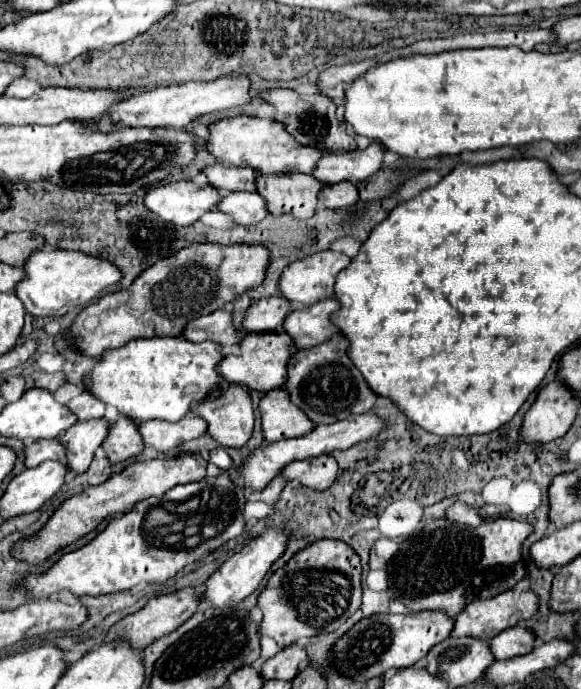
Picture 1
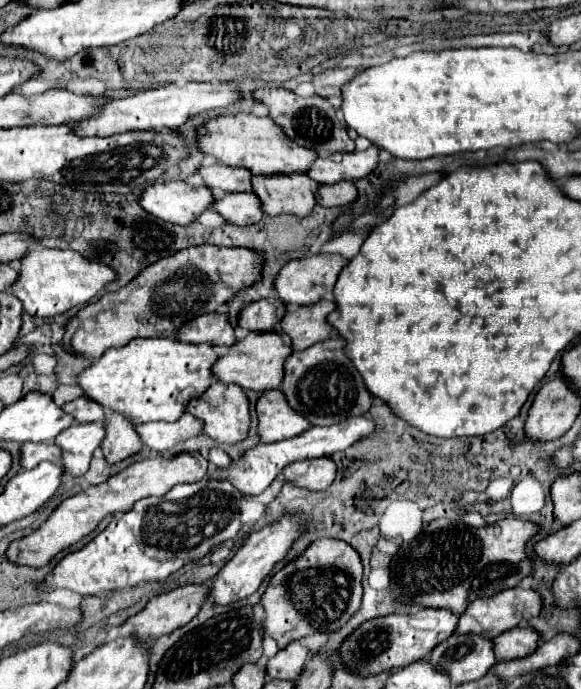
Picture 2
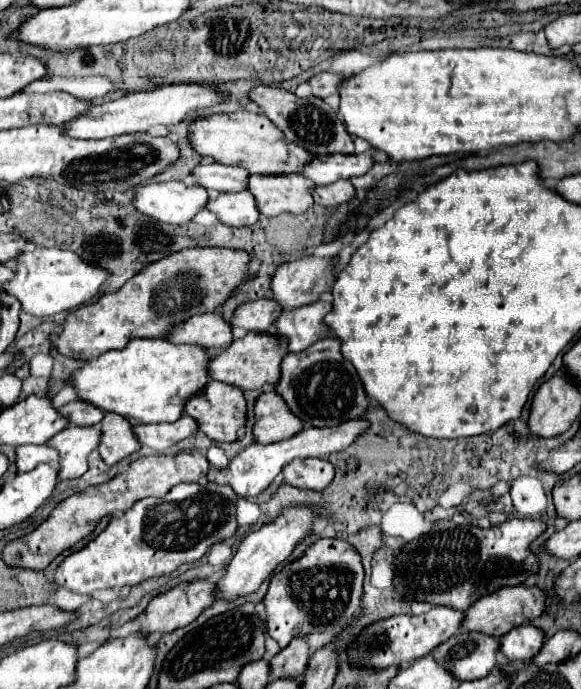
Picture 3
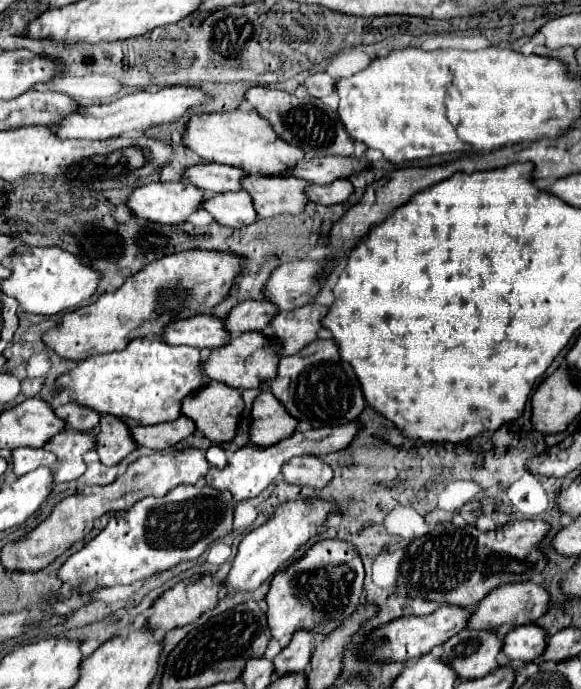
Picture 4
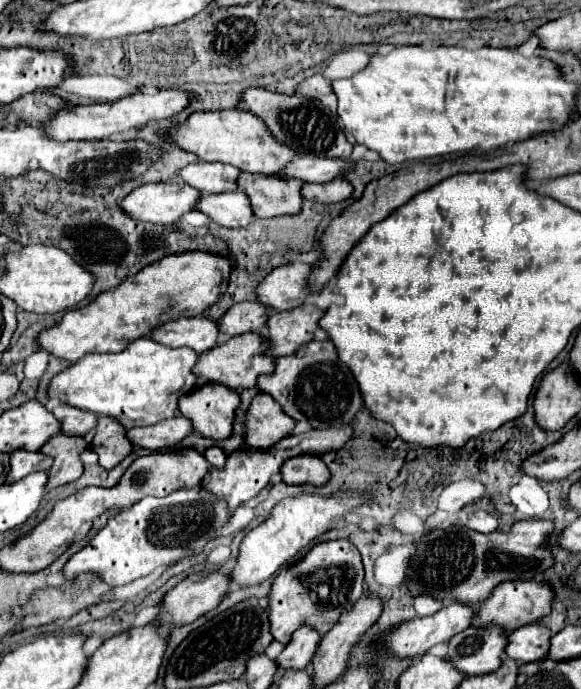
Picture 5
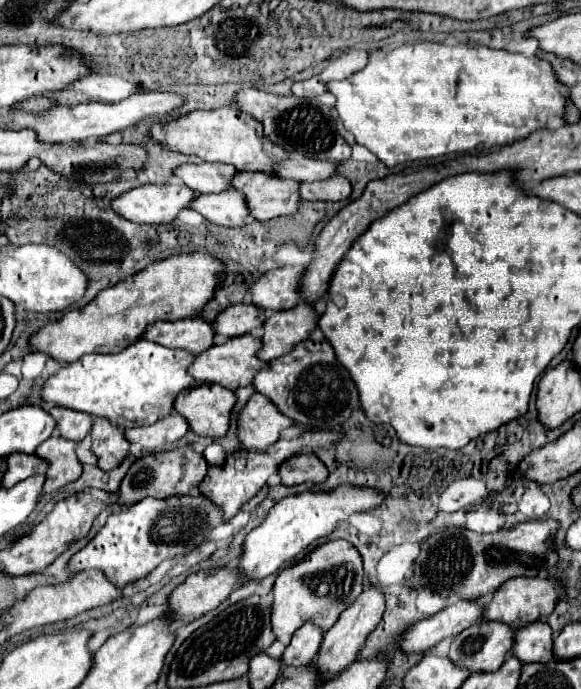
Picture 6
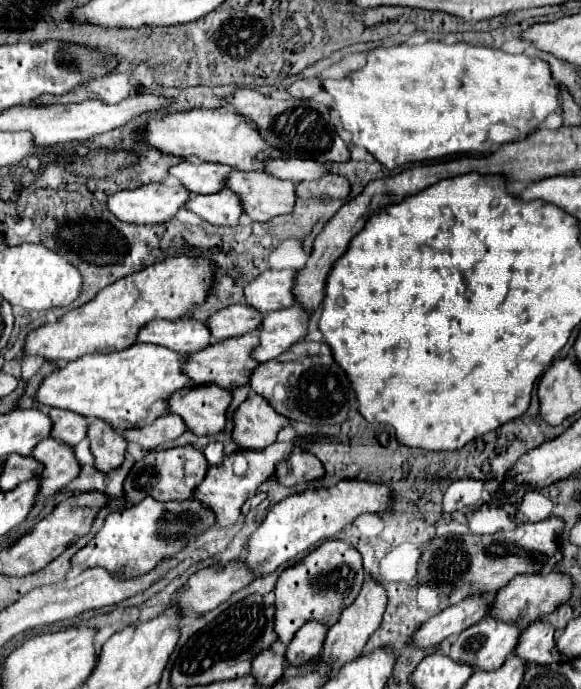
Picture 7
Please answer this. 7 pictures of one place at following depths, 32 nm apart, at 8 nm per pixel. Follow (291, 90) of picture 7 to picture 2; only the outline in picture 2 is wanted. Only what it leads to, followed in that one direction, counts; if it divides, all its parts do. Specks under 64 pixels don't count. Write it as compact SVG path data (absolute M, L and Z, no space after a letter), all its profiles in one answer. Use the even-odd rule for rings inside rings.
M348 68L348 70L324 70L320 74L316 74L312 78L312 84L314 84L314 90L318 96L322 98L330 98L330 96L340 96L342 92L342 86L352 80L352 76L356 76L360 70L354 70L354 68Z

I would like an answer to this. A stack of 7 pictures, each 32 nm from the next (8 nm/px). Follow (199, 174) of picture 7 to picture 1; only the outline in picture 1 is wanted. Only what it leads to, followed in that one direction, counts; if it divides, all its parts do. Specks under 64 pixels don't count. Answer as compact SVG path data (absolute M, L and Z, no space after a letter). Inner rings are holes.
M214 164L206 166L202 170L210 182L210 186L218 190L228 190L228 192L254 192L252 180L256 180L258 172L252 172L252 168L240 168L240 166L230 166L230 164Z

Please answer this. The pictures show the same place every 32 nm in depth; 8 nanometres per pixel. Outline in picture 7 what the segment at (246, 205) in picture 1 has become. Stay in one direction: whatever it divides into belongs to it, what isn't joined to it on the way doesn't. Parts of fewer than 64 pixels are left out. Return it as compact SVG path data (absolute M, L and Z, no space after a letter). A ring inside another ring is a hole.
M224 190L208 196L200 196L200 194L194 198L190 196L184 208L198 214L202 220L218 226L238 224L238 218L244 214L244 210L240 210L240 200L236 200L232 192L224 192Z

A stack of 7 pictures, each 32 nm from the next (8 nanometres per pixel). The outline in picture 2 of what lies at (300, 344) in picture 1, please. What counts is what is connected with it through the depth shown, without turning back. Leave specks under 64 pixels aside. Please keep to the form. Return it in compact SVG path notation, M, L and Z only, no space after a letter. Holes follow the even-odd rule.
M320 300L310 306L288 310L280 320L280 330L290 336L292 350L306 350L312 344L328 338L332 334L332 326L326 322L326 316L334 310L334 302Z

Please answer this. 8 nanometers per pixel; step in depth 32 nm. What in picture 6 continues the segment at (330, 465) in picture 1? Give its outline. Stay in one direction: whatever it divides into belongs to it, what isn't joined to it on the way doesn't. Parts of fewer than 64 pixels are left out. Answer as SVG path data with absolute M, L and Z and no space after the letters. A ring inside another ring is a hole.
M312 452L290 456L288 460L284 460L284 464L280 464L278 474L284 486L296 486L302 482L324 482L328 478L328 470Z

